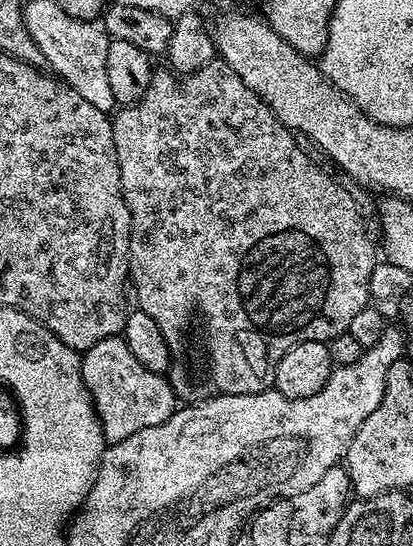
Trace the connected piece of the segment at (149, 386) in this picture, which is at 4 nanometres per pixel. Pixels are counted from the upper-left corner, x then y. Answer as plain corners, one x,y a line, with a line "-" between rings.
121,335
98,340
96,346
81,353
81,358
82,377
107,441
123,440
148,426
160,426
176,411
176,397
169,379
161,372
140,366

